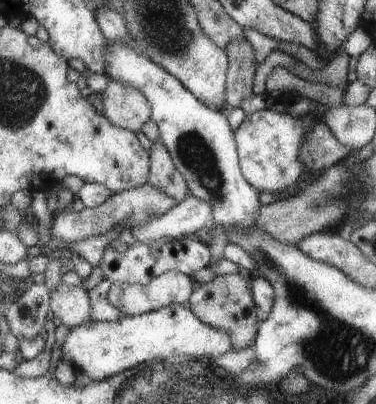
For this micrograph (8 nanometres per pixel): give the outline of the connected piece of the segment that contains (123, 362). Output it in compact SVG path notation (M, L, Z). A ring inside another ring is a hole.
M170 304L143 314L123 314L115 322L88 320L72 328L61 346L60 360L72 362L92 380L104 380L147 361L173 356L218 357L230 349L234 345L226 330L204 323L187 304Z

